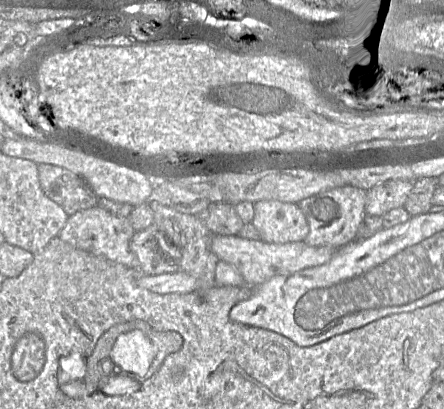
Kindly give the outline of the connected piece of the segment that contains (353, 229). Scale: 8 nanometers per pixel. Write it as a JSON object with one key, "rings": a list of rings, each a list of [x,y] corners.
{"rings":[[[345,185],[308,197],[297,205],[309,225],[309,233],[303,240],[307,245],[341,248],[357,239],[358,228],[365,216],[366,191]]]}

